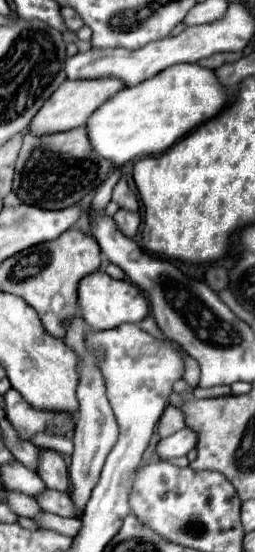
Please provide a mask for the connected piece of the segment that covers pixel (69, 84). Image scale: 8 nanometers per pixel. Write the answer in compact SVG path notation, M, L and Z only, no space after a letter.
M98 78L98 80L66 80L62 86L44 102L42 110L34 116L34 122L30 124L28 132L34 130L34 134L54 134L58 130L72 130L78 126L86 126L88 118L94 114L98 106L102 106L110 96L114 96L118 90L126 88L124 82L118 78Z

